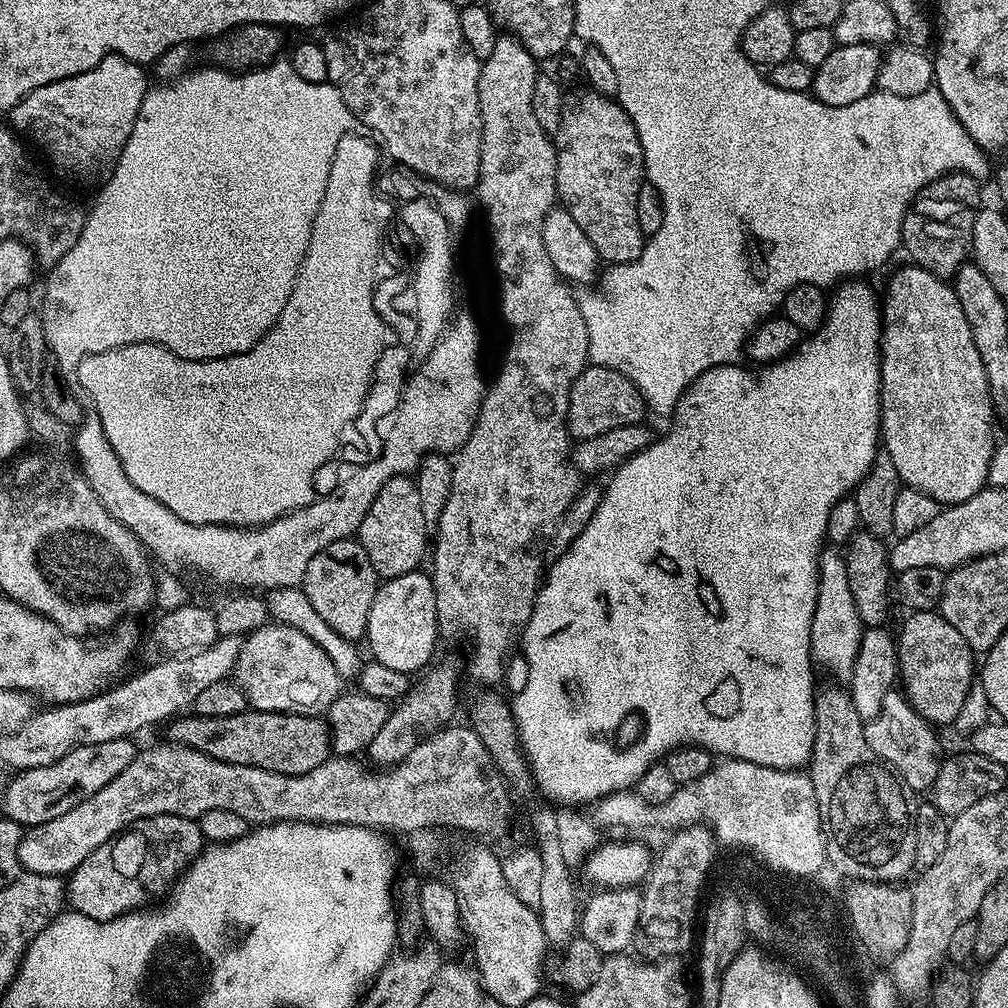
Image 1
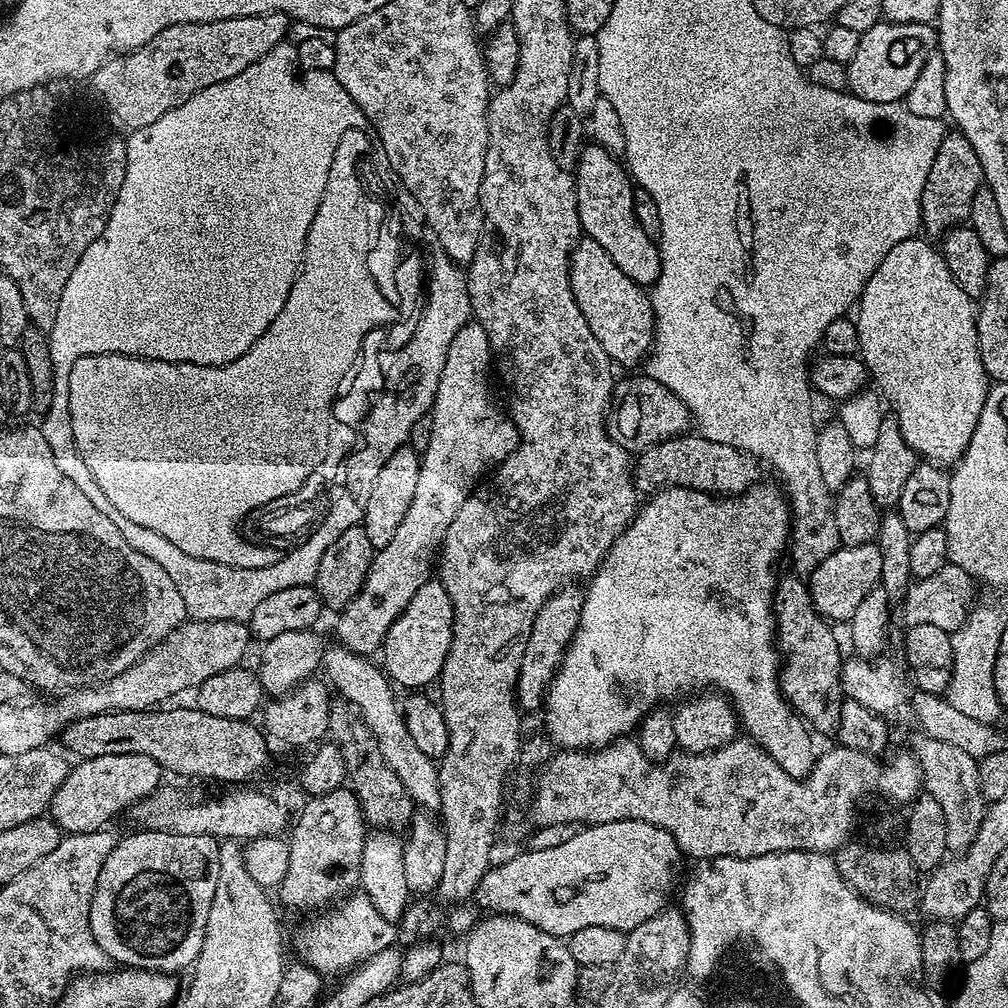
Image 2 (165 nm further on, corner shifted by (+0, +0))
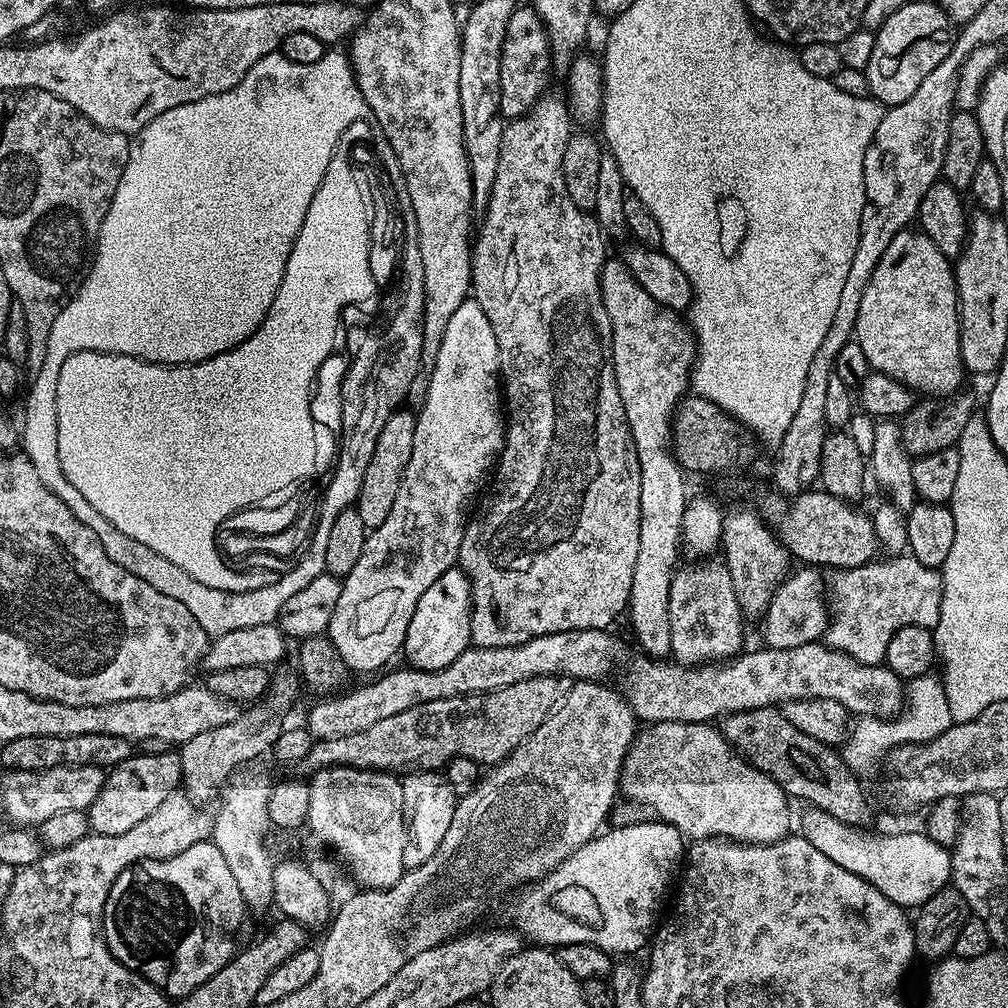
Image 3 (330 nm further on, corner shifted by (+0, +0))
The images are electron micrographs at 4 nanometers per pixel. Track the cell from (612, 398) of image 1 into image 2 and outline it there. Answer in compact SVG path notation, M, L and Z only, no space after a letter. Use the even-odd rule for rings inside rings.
M640 374L630 377L629 380L615 381L606 423L615 444L625 448L629 454L639 454L650 446L661 444L663 440L685 435L692 424L692 415L686 410L678 394L666 390L662 382Z

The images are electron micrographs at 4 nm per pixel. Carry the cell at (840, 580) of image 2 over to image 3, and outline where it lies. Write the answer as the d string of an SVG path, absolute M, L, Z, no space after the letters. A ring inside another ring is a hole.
M802 566L802 567L799 567L798 569L795 569L787 577L787 579L785 579L783 581L783 583L781 583L779 585L779 587L776 588L776 593L774 594L774 598L770 602L770 606L768 607L767 612L765 612L762 617L762 625L764 624L764 641L763 641L763 643L765 645L767 645L767 647L778 648L778 649L788 649L788 648L792 648L794 646L800 646L800 645L804 645L806 643L819 641L825 635L825 632L827 631L827 627L828 627L828 622L830 619L830 612L829 612L829 609L827 608L827 605L823 604L823 602L822 602L824 584L825 584L825 588L826 588L826 580L825 580L825 577L823 580L822 576L823 576L823 573L818 568L816 568L814 566Z

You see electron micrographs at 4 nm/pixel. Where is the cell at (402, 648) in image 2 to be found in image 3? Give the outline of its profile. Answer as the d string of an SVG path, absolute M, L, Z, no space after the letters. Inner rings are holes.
M460 567L446 570L434 586L418 598L418 606L414 606L414 618L410 618L410 626L406 630L406 638L402 649L411 667L423 672L437 672L458 654L462 654L472 644L472 582Z

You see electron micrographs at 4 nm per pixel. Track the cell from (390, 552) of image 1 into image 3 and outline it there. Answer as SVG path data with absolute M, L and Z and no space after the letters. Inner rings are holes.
M397 410L386 418L386 426L382 426L378 434L374 454L370 454L370 466L366 466L366 474L362 478L362 490L354 505L358 518L362 518L369 530L375 530L386 522L390 509L394 507L394 498L398 498L398 486L402 486L404 471L410 462L410 450L414 450L415 425L415 411Z

